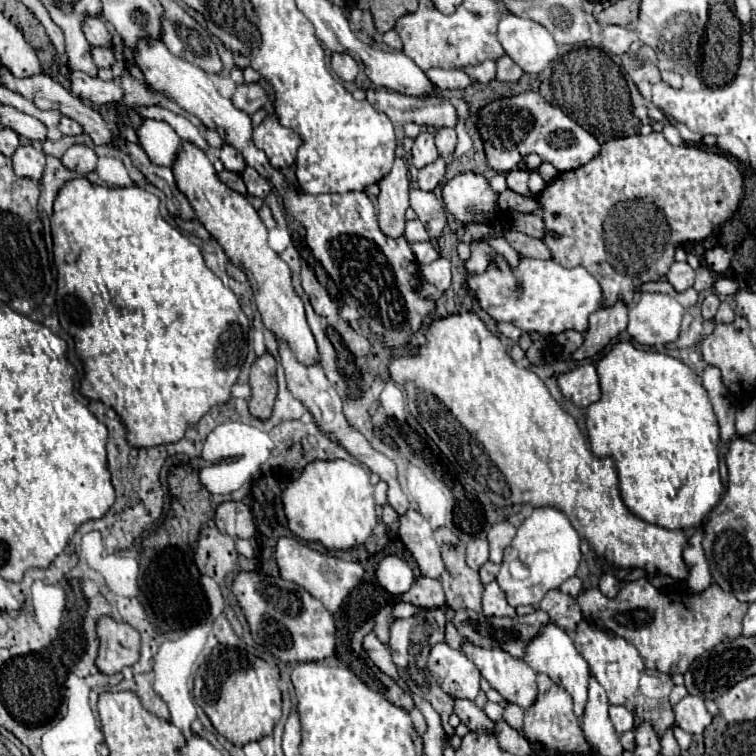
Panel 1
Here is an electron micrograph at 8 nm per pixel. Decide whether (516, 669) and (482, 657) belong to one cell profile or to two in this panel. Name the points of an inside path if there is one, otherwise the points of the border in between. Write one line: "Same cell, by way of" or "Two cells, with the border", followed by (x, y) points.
Same cell, by way of (498, 681)

